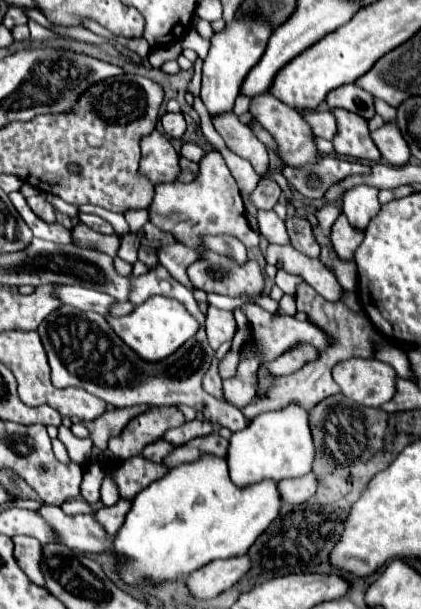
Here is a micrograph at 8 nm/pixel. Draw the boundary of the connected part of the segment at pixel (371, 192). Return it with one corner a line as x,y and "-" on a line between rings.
355,186
343,196
343,214
355,226
355,230
367,230
371,218
379,214
381,204
377,200
377,188
373,186

